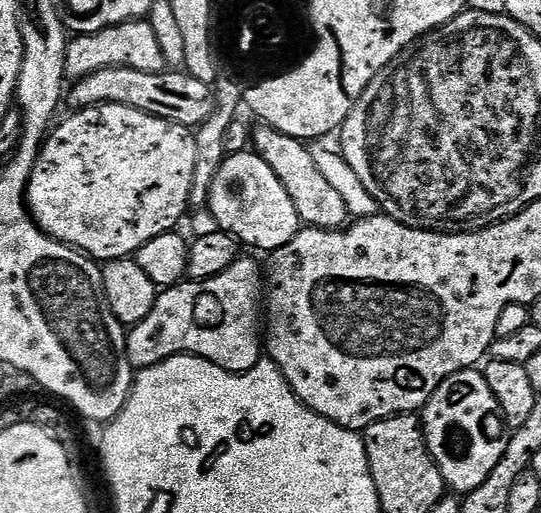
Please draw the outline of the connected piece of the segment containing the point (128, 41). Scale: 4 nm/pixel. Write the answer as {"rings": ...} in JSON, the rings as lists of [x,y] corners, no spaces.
{"rings":[[[147,19],[124,21],[121,25],[112,25],[97,33],[82,33],[69,40],[64,72],[69,82],[81,81],[86,75],[106,67],[134,67],[134,71],[165,72],[162,47],[158,47],[154,27],[150,27]]]}

